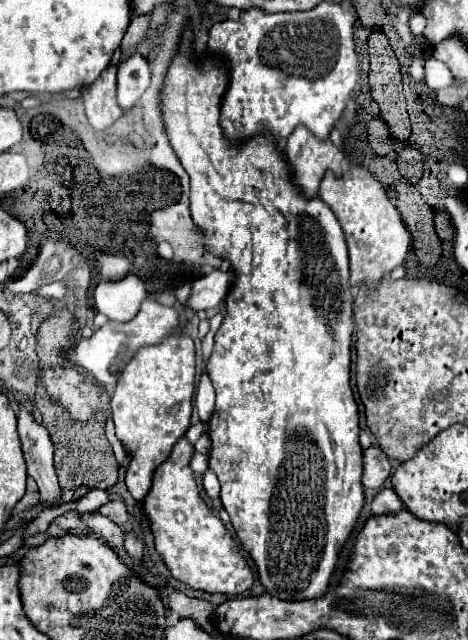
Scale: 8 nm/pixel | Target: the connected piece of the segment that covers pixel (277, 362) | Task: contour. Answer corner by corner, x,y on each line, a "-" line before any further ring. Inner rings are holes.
187,29
185,39
181,43
181,53
171,61
171,67
167,71
165,89
163,89
163,121
165,121
171,147
191,177
191,217
197,227
205,229
205,235
207,235
205,247
217,257
229,259
235,271
233,289
229,291
225,299
227,315
215,335
215,349
207,363
207,371
217,393
215,409
209,419
209,431
207,431
211,439
209,467
219,477
221,503
231,517
233,529
243,549
249,551
251,559
255,561
257,571
259,571
259,581
265,587
265,591
285,601
317,599
321,597
321,593
329,589
329,581
335,573
339,553
343,545
347,543
349,535
353,533
357,519
361,515
361,509
365,505
365,487
361,485
363,449
359,445
359,431
361,431
359,407
355,403
351,383
349,383
351,381
351,337
353,337
355,323
353,323
353,309
351,309
353,295
351,295
351,285
349,285
347,245
345,245
343,229
339,227
339,221
333,217
333,211
319,197
313,197
313,199
301,197
299,189
291,183
291,173
287,169
287,163
283,161
283,153
275,147
271,137
259,135
259,137
253,137
253,141
251,139
245,141
241,147
233,147
231,141
223,135
219,127
219,107
221,107
221,97
227,89
225,65
213,57
203,59
201,65
193,63
189,59
189,51
191,51
189,41
191,41
191,31

